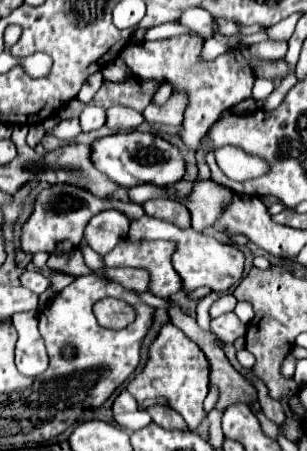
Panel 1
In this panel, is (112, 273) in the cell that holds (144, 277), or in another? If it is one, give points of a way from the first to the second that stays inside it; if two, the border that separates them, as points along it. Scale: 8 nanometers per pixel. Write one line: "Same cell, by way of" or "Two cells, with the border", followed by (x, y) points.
Same cell, by way of (128, 282)

